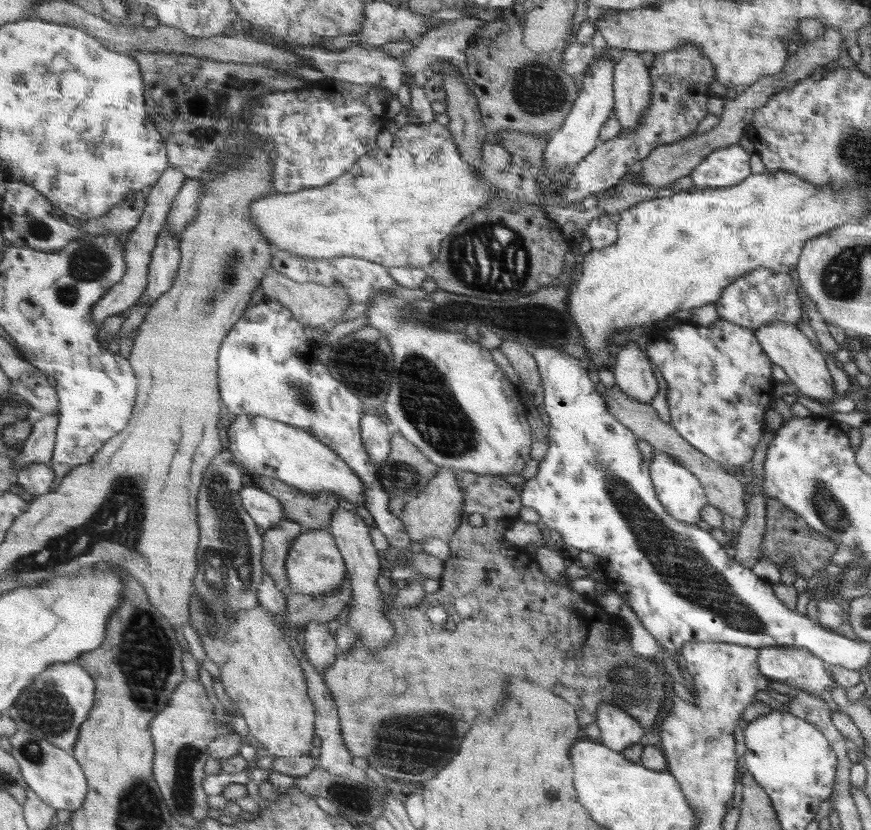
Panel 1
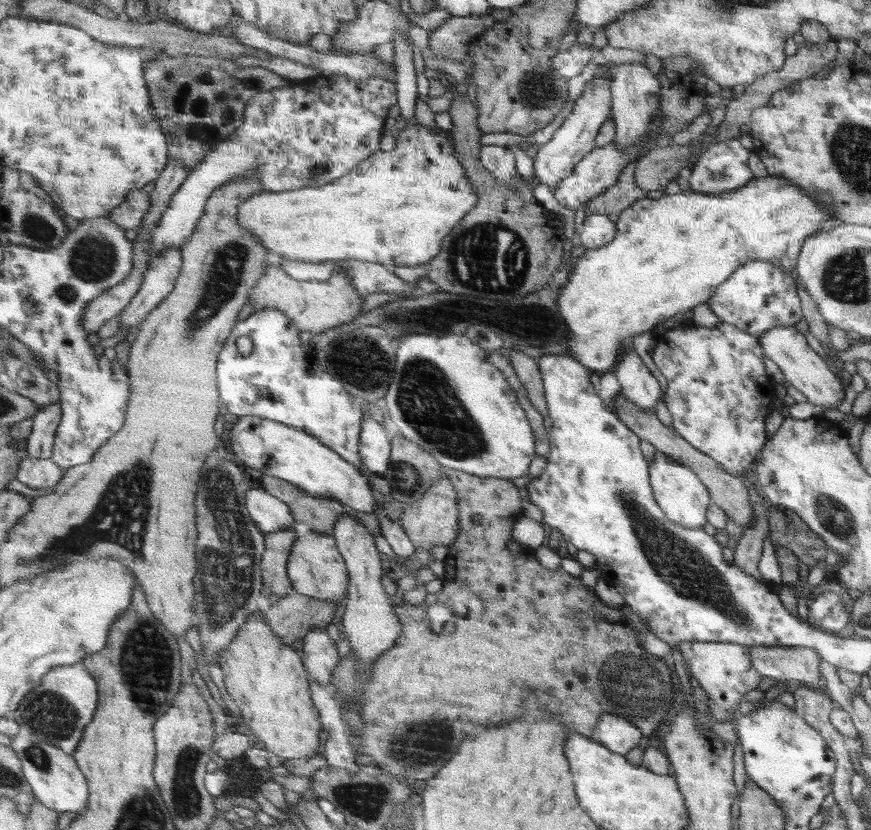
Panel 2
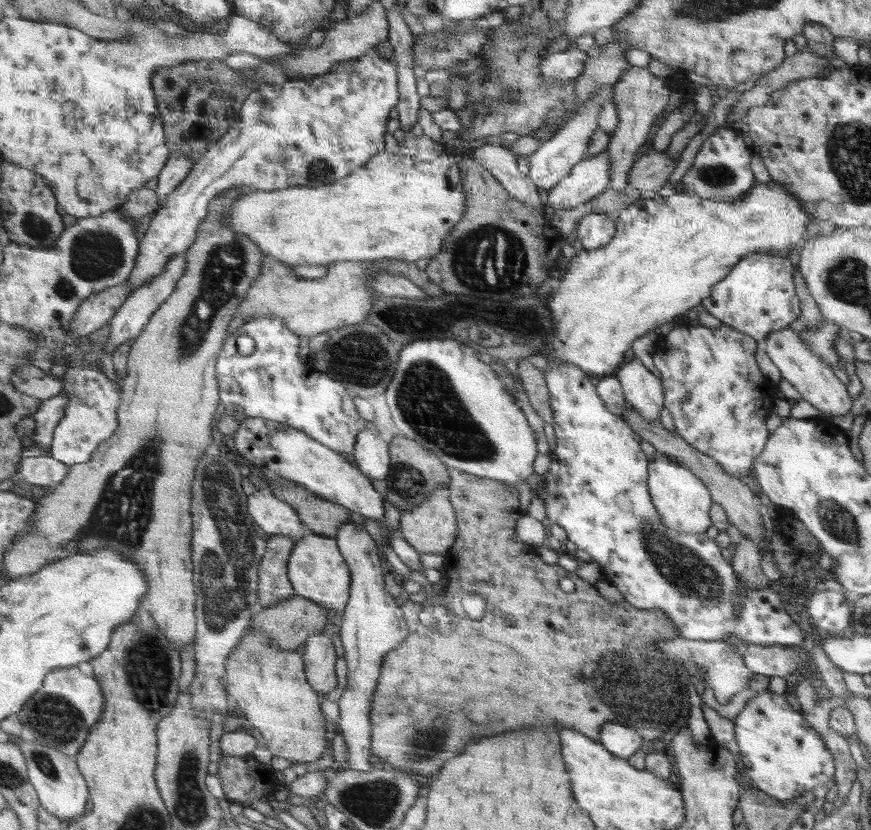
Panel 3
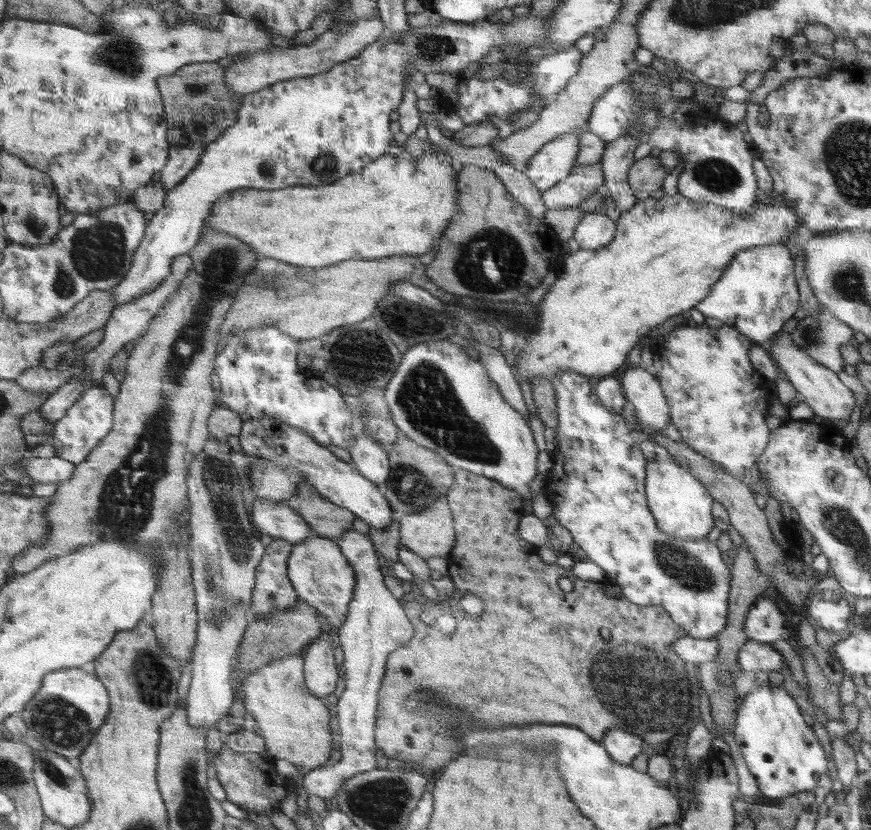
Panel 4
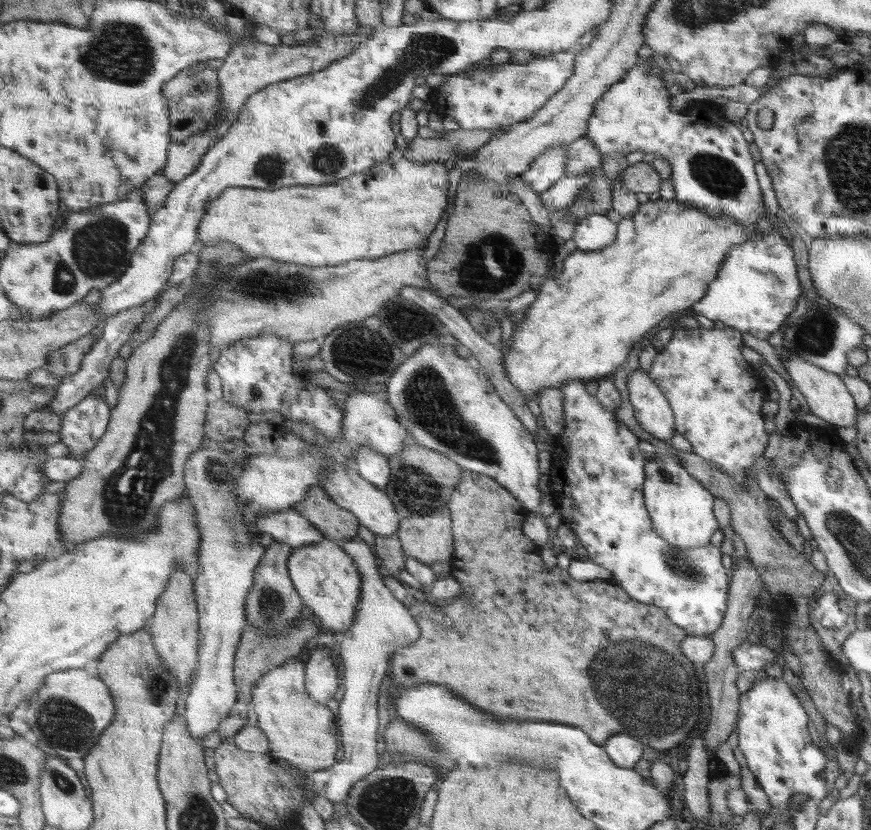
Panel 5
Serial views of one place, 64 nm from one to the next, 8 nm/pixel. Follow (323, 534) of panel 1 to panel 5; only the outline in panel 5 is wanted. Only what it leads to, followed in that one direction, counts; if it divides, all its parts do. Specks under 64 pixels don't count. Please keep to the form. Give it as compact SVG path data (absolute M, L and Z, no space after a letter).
M333 540L321 541L294 549L289 556L289 576L293 577L294 588L301 594L301 600L314 615L322 621L325 632L340 635L349 630L357 612L357 604L362 600L362 583L360 568L356 561Z

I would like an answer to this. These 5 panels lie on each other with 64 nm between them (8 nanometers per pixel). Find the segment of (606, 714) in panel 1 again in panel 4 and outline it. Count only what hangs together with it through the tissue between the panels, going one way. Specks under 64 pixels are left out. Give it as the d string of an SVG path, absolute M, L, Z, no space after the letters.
M610 728L610 732L607 732L601 741L610 758L627 765L641 753L642 742L643 740L636 733L621 728Z

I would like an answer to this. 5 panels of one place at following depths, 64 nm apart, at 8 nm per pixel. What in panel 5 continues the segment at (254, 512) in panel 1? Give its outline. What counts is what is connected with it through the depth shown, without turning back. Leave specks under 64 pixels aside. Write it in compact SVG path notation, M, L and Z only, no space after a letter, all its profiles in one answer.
M295 509L284 510L284 512L278 512L278 514L257 516L256 523L257 531L260 534L271 534L276 541L294 545L294 548L326 539L318 529Z

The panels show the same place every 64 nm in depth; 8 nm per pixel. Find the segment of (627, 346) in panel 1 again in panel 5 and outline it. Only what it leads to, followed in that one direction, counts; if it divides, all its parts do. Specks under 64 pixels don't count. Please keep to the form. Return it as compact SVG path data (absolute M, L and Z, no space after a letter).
M632 371L627 376L626 386L638 424L652 436L668 442L666 438L672 437L675 416L661 388L644 371Z

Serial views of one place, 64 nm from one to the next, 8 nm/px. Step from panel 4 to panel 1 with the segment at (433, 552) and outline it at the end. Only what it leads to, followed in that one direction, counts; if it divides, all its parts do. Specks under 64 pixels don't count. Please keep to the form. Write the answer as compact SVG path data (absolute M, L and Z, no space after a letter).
M440 468L435 478L428 482L428 486L420 494L410 496L410 502L405 503L398 518L405 524L406 532L409 532L414 542L421 543L423 540L433 538L448 542L461 527L464 506L465 498L454 476L454 470Z

